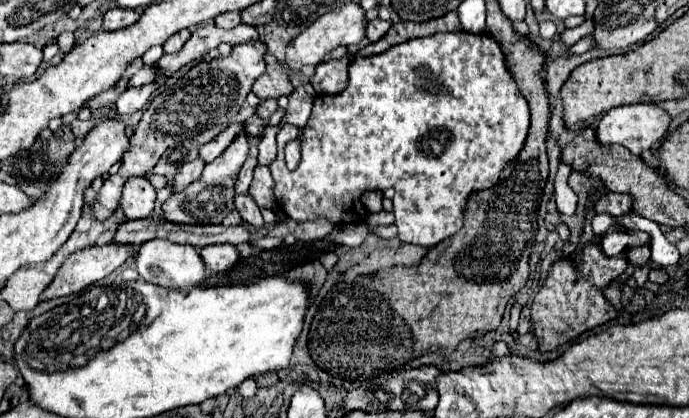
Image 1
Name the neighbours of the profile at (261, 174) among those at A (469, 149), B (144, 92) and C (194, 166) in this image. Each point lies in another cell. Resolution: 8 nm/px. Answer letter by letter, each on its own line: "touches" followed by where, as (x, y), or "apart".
A: touches (273, 185)
B: apart
C: apart

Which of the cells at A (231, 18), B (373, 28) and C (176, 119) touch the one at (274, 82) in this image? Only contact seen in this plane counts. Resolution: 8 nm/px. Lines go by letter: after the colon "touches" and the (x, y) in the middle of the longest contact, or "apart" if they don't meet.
A: apart
B: apart
C: touches (260, 74)

